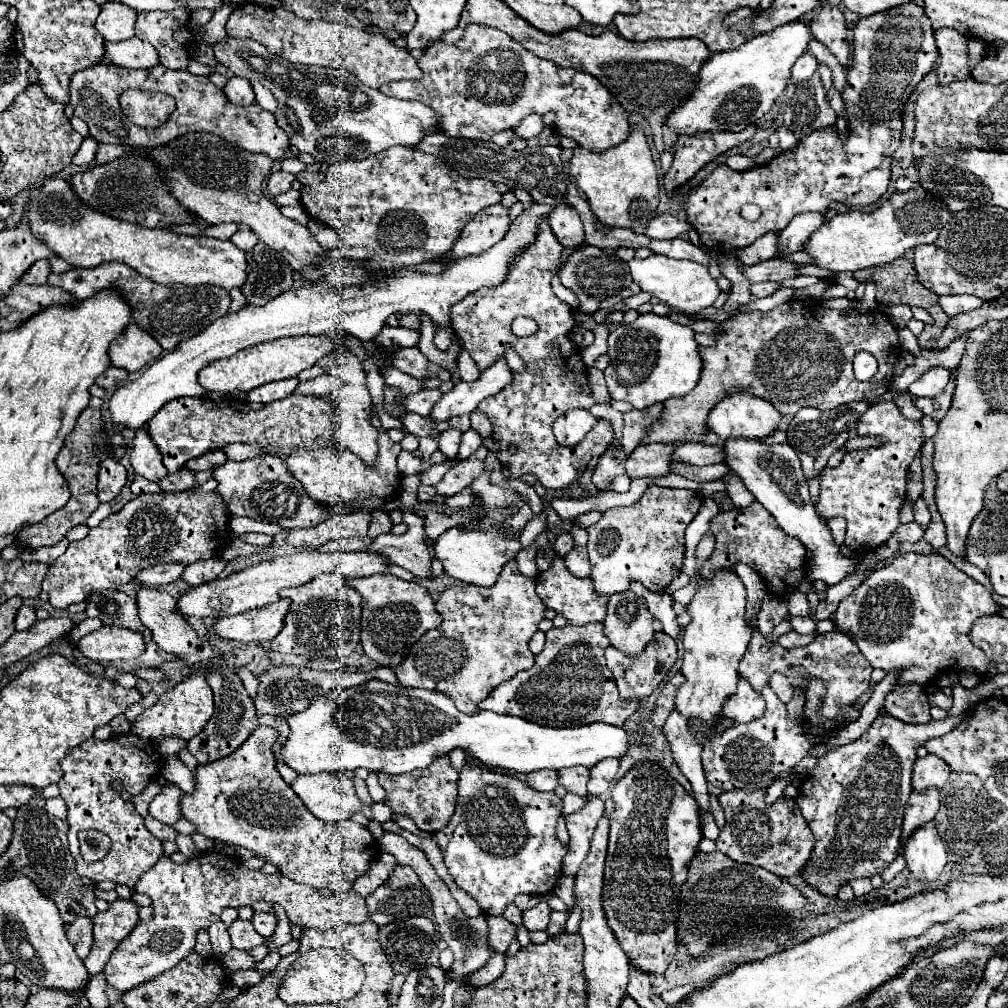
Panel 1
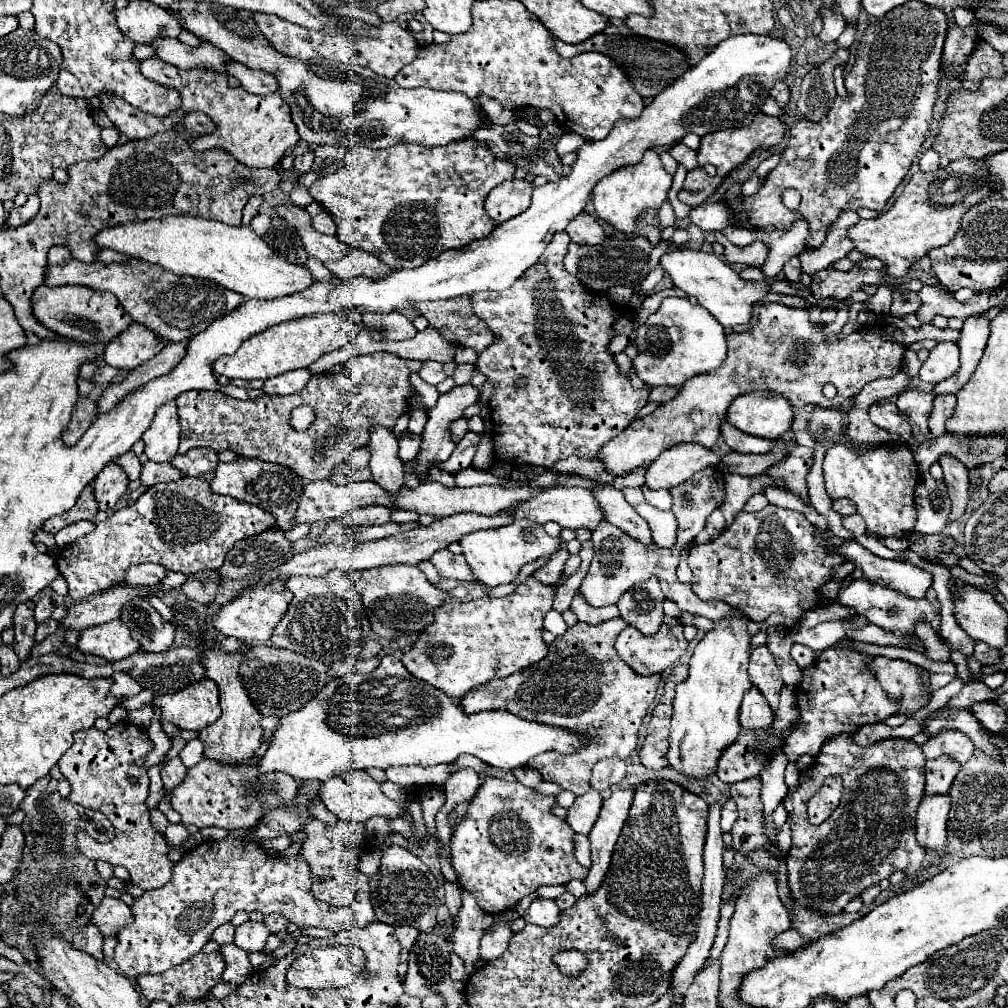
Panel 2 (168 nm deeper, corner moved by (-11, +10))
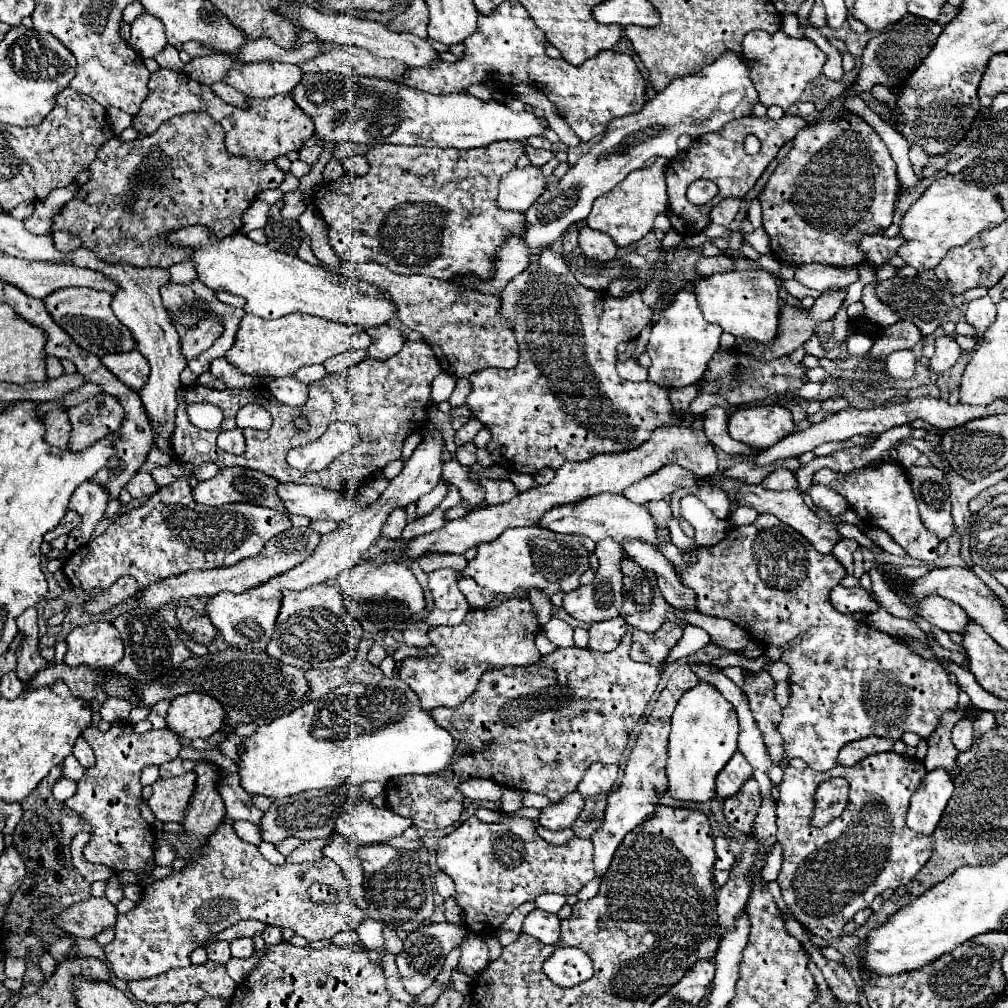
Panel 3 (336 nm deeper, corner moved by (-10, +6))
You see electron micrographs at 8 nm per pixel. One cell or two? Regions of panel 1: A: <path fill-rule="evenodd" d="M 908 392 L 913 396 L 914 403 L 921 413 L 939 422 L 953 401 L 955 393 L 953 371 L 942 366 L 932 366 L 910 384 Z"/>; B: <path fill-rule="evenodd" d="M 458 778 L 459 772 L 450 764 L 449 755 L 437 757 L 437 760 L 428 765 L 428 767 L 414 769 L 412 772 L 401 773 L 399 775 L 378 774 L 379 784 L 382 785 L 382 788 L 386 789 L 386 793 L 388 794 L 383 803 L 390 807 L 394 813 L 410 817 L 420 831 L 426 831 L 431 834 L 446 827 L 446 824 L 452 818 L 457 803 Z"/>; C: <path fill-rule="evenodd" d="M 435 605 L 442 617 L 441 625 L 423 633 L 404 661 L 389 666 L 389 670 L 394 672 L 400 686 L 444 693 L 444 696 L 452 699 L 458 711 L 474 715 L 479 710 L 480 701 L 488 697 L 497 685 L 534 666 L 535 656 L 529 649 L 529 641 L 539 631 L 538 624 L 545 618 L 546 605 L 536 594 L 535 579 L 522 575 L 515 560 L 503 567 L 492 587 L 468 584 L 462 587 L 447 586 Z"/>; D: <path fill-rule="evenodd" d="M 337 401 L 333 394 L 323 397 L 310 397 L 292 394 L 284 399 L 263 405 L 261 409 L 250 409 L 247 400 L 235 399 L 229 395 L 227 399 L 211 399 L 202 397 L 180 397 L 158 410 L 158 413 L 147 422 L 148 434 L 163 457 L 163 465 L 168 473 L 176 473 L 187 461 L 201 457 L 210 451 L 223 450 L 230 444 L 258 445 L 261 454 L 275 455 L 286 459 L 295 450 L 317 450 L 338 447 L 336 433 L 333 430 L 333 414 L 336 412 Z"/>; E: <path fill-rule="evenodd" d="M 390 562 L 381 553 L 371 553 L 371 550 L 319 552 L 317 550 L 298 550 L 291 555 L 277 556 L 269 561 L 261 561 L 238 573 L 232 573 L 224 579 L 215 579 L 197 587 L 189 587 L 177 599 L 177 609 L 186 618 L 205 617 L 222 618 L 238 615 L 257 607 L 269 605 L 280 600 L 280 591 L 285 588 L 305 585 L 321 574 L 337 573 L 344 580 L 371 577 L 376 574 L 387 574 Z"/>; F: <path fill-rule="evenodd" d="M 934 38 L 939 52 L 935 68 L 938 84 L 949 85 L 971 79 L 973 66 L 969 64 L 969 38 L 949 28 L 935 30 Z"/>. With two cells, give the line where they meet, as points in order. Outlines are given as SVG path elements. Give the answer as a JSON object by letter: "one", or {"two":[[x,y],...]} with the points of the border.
{"A":{"two":[[953,376],[945,384],[945,387],[934,396],[916,397],[914,399]]},"B":"one","C":"one","D":"one","E":"one","F":"one"}

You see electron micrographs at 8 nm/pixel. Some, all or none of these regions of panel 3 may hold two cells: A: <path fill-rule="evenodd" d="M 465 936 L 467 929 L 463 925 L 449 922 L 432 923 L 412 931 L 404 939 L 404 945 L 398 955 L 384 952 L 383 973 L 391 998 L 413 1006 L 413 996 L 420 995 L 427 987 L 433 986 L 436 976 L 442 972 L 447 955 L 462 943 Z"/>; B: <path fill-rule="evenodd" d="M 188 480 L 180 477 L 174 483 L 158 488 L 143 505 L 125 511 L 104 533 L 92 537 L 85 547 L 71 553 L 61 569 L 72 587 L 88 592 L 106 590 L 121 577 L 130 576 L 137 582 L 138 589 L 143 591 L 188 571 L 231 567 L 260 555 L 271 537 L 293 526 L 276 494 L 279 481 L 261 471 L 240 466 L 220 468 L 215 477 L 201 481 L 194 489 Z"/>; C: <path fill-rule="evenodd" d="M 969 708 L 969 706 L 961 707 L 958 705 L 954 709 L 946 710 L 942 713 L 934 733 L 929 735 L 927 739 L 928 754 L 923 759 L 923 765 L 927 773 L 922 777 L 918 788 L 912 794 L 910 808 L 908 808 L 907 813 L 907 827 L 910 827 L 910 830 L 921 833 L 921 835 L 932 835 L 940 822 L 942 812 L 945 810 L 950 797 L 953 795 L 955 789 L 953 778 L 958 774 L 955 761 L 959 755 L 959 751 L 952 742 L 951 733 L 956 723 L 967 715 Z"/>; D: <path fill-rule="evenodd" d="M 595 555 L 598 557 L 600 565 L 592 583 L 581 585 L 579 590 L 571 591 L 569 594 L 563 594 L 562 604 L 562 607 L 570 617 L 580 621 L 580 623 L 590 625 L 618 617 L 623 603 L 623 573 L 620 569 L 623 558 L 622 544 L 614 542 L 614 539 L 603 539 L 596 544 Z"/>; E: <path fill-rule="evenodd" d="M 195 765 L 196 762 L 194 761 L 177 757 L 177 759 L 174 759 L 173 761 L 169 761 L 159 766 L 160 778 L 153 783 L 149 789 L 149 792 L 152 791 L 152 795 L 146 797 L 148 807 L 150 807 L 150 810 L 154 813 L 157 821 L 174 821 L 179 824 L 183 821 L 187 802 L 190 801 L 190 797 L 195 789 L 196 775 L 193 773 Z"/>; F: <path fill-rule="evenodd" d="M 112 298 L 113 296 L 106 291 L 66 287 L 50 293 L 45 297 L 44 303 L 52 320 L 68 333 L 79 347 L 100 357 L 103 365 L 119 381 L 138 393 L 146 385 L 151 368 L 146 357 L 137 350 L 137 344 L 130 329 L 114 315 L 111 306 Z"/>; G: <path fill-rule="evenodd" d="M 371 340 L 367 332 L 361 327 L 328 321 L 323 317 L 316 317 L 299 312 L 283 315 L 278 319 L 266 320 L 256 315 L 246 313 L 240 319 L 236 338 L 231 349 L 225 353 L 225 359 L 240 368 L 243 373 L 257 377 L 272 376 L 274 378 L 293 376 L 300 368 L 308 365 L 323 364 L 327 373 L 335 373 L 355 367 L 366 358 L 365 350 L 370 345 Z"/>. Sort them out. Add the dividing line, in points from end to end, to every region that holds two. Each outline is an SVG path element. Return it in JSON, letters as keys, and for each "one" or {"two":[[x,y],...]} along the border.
{"A":{"two":[[395,956],[394,962],[403,988],[412,996]]},"B":{"two":[[192,488],[191,497],[201,504],[253,502],[286,513]]},"C":{"two":[[927,771],[935,767],[944,767],[953,777]]},"D":"one","E":{"two":[[192,771],[176,776],[160,778]]},"F":{"two":[[136,350],[108,353],[100,357]]},"G":{"two":[[364,350],[353,349],[334,354],[323,364]]}}

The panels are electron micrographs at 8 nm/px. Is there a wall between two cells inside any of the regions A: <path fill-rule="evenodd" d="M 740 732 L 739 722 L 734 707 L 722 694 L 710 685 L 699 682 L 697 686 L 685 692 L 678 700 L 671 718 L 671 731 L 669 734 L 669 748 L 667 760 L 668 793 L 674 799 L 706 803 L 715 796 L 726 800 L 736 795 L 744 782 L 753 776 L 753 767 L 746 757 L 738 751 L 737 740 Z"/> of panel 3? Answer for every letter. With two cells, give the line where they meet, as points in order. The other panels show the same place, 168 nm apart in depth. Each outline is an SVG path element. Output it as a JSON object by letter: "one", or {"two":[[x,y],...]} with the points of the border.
{"A":{"two":[[737,750],[715,776],[715,793],[717,795]]}}

